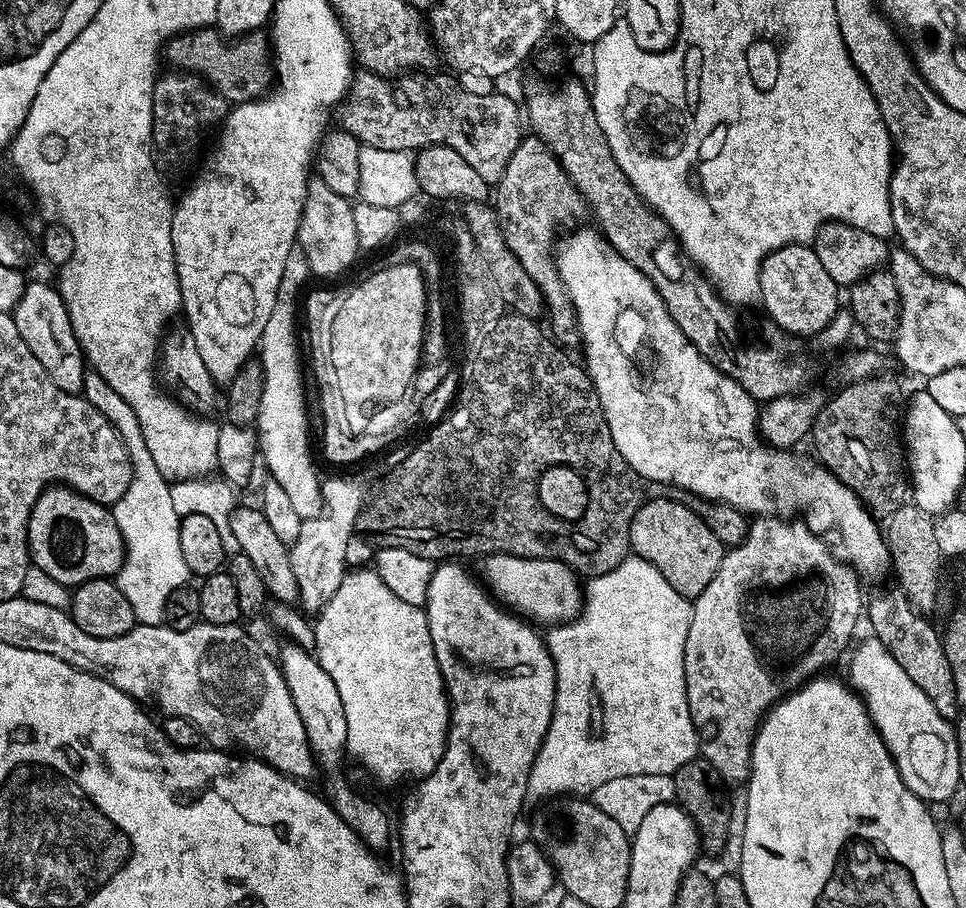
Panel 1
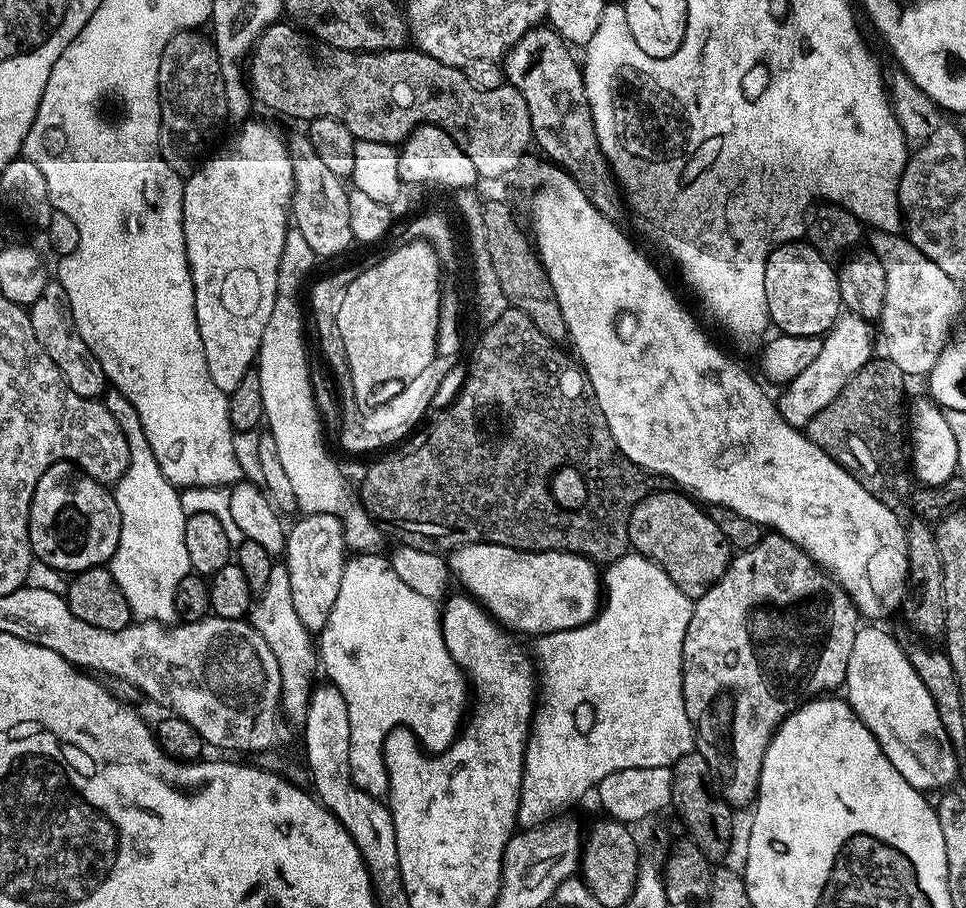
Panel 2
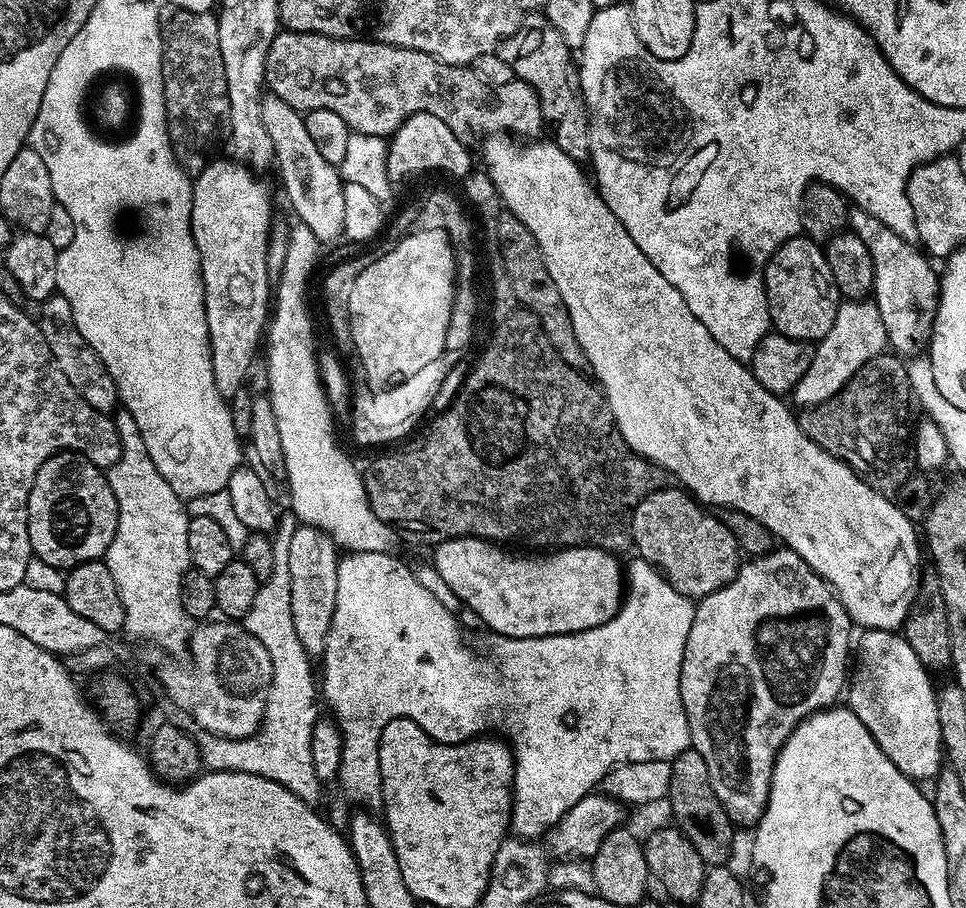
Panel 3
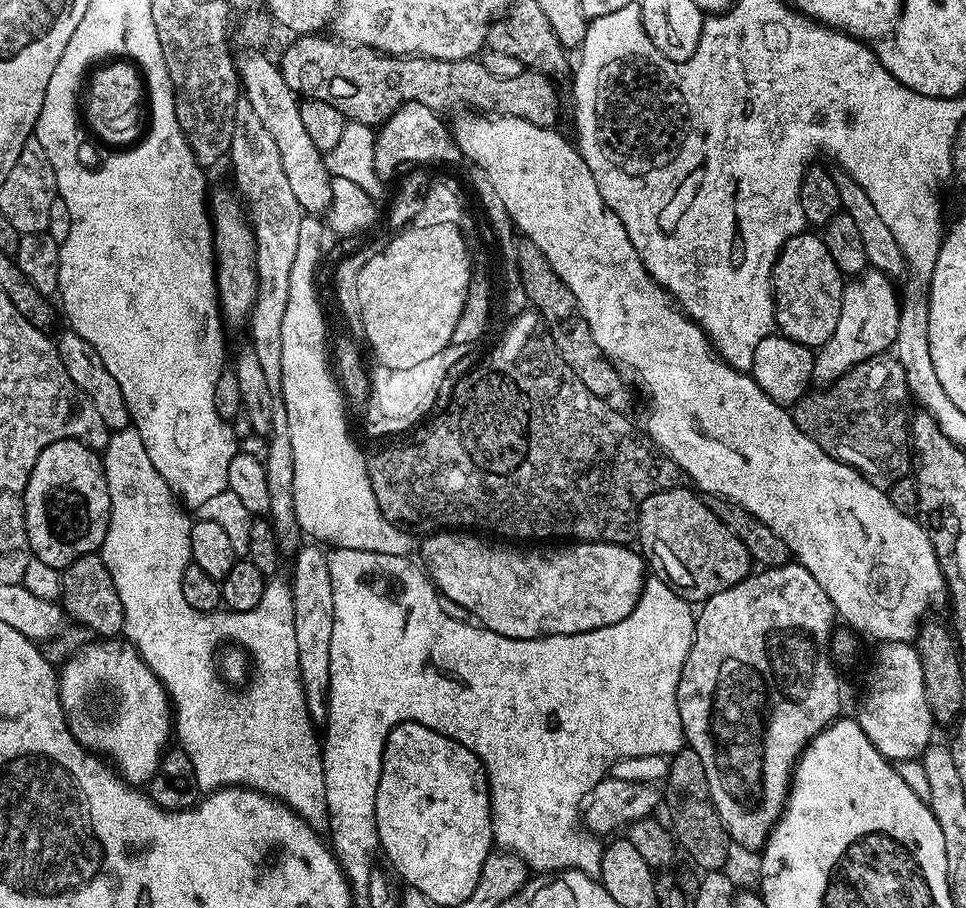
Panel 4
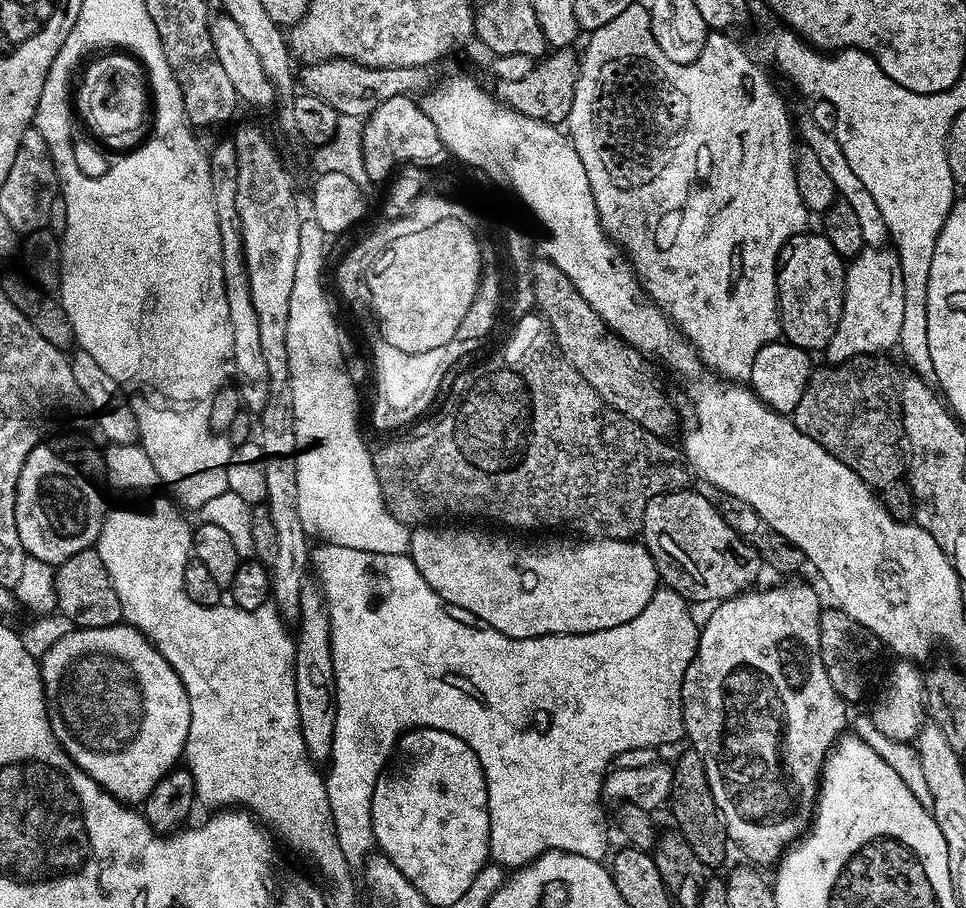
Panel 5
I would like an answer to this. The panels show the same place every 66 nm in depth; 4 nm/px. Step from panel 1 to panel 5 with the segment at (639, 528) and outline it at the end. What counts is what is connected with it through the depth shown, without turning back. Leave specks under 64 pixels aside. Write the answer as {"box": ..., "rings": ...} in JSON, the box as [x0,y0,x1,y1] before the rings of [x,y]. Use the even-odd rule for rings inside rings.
{"box":[642,490,762,605],"rings":[[[693,490],[663,492],[660,496],[650,498],[644,515],[642,543],[656,563],[657,577],[672,591],[684,597],[685,601],[697,600],[700,604],[711,605],[713,602],[729,600],[741,592],[749,591],[760,576],[762,561],[752,549],[751,543],[739,536],[724,521],[724,516],[716,509],[707,495]]]}

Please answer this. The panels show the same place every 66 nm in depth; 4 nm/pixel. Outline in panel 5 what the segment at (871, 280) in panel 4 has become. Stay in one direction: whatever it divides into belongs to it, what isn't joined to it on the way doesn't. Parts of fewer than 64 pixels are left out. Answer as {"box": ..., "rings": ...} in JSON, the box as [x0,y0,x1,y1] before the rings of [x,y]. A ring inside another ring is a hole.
{"box":[824,247,905,365],"rings":[[[864,247],[847,261],[844,281],[842,318],[838,330],[824,349],[831,365],[852,357],[879,355],[899,343],[905,294],[900,257],[891,247]]]}

